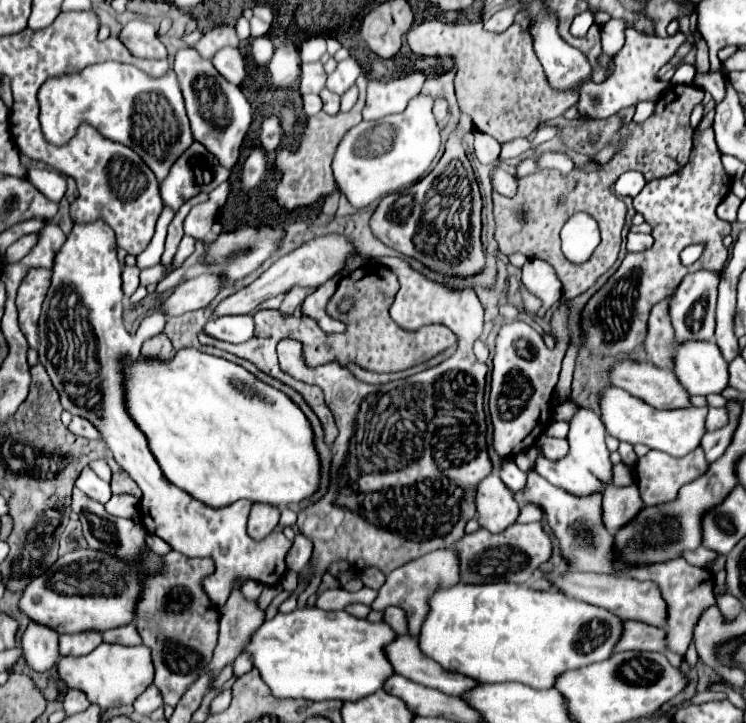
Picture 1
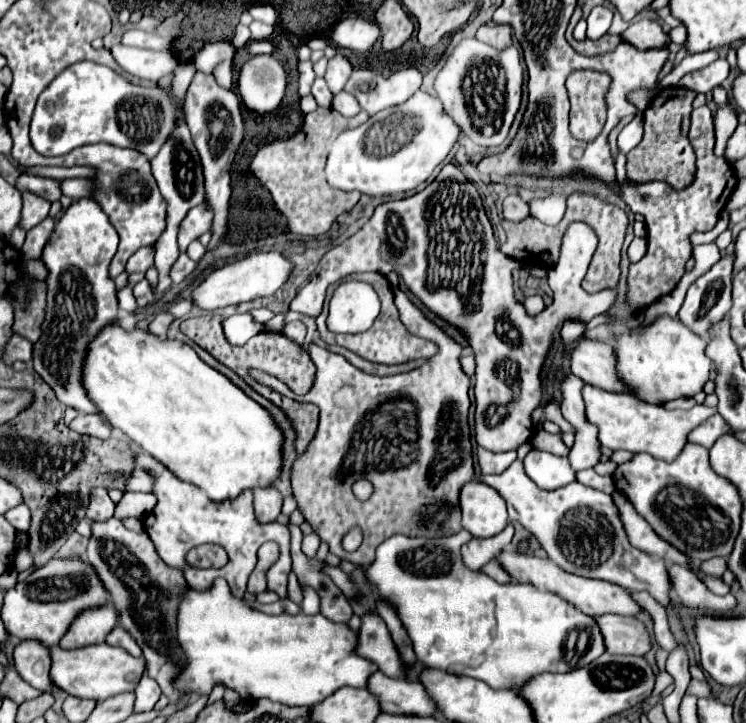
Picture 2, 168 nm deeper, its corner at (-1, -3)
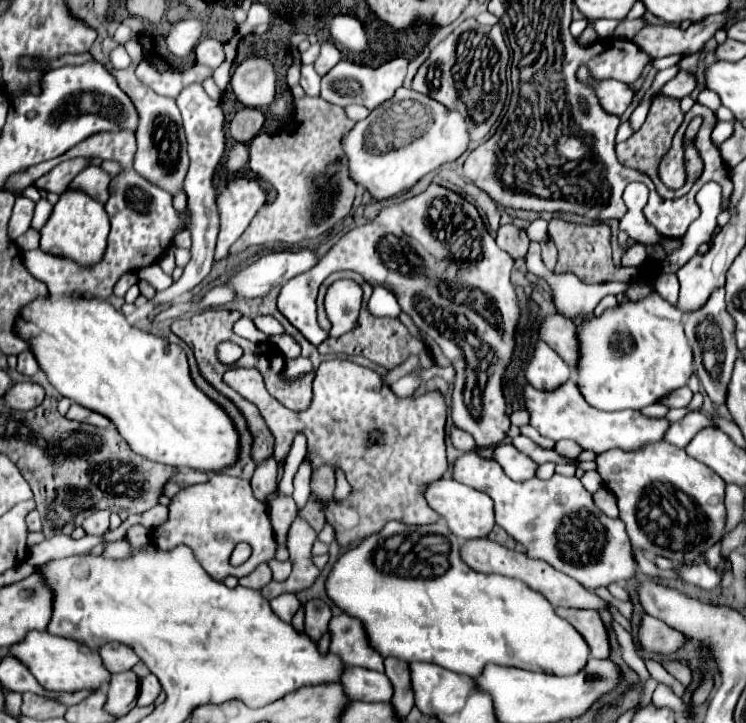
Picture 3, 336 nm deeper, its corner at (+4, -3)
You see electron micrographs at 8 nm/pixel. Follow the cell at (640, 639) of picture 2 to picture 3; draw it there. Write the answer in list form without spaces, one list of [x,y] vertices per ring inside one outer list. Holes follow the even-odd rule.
[[[556,608],[558,616],[568,620],[588,642],[592,658],[610,656],[610,636],[596,610],[574,610],[574,608]]]

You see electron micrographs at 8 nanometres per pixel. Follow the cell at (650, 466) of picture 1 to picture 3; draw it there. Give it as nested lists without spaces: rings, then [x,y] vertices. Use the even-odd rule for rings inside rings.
[[[656,442],[634,452],[610,450],[598,454],[596,470],[618,498],[620,516],[632,546],[644,554],[652,552],[676,562],[694,562],[722,540],[726,484],[706,464],[688,456],[684,448]]]

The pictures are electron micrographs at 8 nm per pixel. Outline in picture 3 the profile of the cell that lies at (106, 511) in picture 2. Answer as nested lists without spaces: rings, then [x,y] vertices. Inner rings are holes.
[[[98,510],[92,516],[88,516],[82,524],[82,528],[86,530],[86,534],[94,534],[94,536],[102,536],[110,526],[110,510]]]

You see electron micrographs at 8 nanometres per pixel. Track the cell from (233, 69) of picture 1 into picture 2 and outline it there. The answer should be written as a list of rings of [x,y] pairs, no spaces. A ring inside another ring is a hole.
[[[225,60],[223,64],[219,64],[219,66],[215,68],[213,76],[215,76],[215,80],[217,80],[219,86],[231,88],[231,84],[233,84],[233,82],[231,82],[231,80],[233,80],[233,64],[231,64],[231,60]]]

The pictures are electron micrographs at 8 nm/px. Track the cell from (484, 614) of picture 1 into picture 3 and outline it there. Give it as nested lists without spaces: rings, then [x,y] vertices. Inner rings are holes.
[[[388,522],[378,534],[368,536],[360,546],[350,548],[332,568],[326,580],[328,596],[350,616],[364,622],[370,644],[386,658],[396,656],[406,662],[430,662],[452,672],[478,678],[488,662],[536,670],[556,676],[576,674],[588,662],[588,644],[578,636],[578,630],[562,620],[552,604],[542,594],[526,588],[520,580],[478,574],[460,558],[460,540],[446,528],[444,522],[434,526],[408,526]]]

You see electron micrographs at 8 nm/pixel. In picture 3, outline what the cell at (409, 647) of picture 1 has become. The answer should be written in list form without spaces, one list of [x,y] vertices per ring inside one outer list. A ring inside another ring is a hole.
[[[338,614],[330,620],[328,632],[332,636],[330,652],[340,656],[346,666],[362,666],[384,672],[384,658],[370,646],[362,620],[348,614]]]

